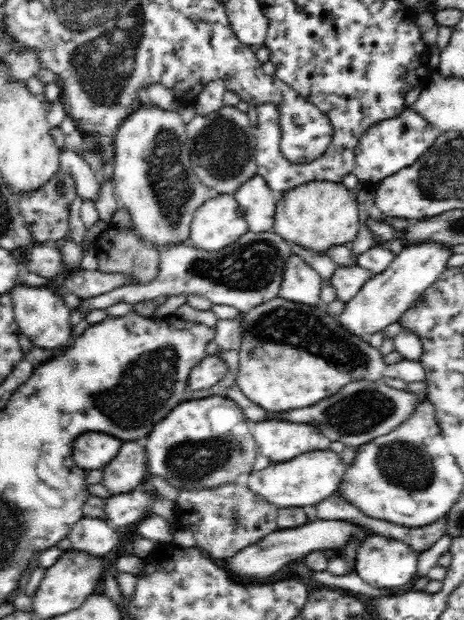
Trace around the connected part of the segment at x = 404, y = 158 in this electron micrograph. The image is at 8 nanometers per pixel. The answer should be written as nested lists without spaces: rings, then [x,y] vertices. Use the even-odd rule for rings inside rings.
[[[407,107],[403,113],[376,123],[367,130],[355,148],[355,169],[352,171],[362,185],[377,184],[403,168],[415,163],[431,147],[440,133],[419,112]]]

